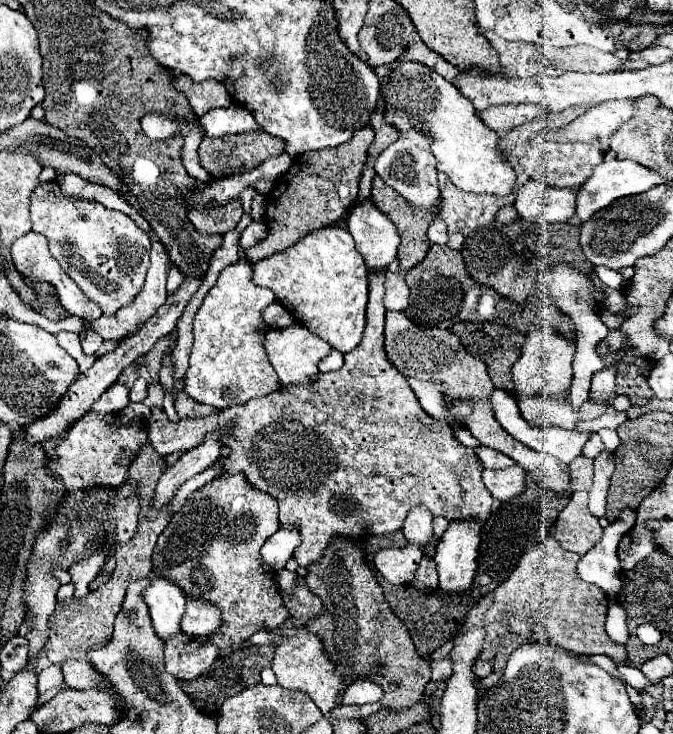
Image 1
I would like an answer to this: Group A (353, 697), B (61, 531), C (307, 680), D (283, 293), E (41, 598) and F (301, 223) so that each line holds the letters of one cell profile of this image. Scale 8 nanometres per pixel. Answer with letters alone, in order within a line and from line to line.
A
B E
C
D
F

